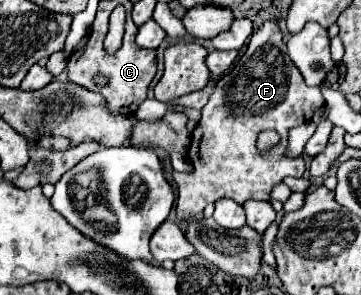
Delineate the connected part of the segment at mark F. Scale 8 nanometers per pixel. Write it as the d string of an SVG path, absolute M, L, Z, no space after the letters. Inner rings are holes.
M266 22L262 28L258 28L252 34L246 52L240 56L240 60L234 64L234 68L216 82L208 104L202 108L202 118L200 118L196 130L192 132L192 142L188 148L188 160L194 166L194 170L192 172L172 172L174 186L176 186L176 218L188 222L188 220L200 216L209 203L220 198L232 198L238 204L244 204L244 200L250 200L250 198L270 200L272 188L276 184L280 184L286 176L300 178L306 170L304 162L300 158L298 160L284 158L288 130L312 120L314 112L324 106L322 90L332 88L338 82L338 76L340 76L340 70L338 70L338 66L334 66L326 74L326 78L320 86L310 88L302 80L302 74L298 72L298 68L288 58L286 44L282 40L282 32L280 32L278 24ZM242 104L248 104L248 110L242 110ZM262 130L274 130L280 134L280 142L266 152L260 152L256 148L256 140Z

